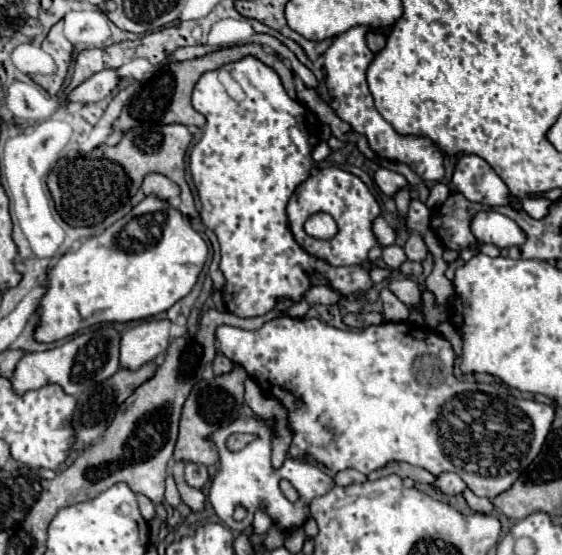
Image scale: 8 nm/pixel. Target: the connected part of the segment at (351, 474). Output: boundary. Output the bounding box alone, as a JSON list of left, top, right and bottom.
[334,468,366,486]

